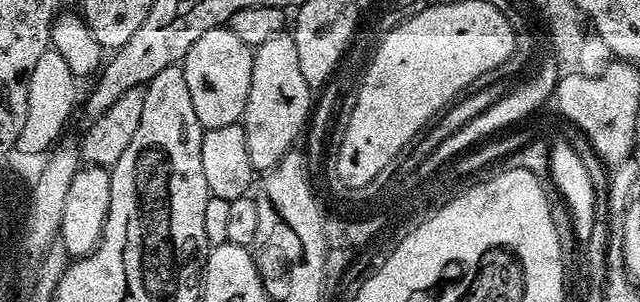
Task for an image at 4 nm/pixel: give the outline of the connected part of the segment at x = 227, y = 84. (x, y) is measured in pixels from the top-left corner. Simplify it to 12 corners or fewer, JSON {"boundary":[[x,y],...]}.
{"boundary":[[227,25],[182,63],[205,130],[243,119],[253,47]]}

